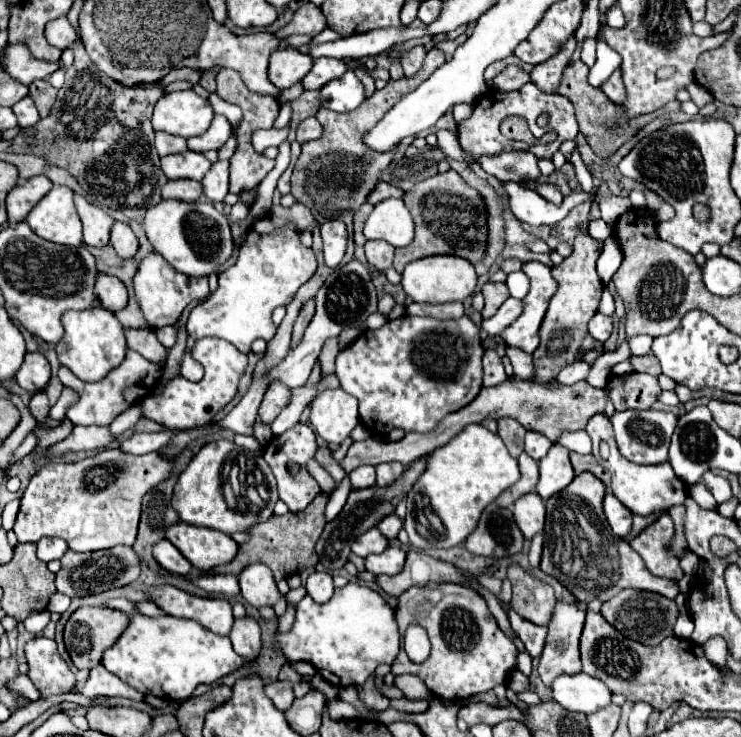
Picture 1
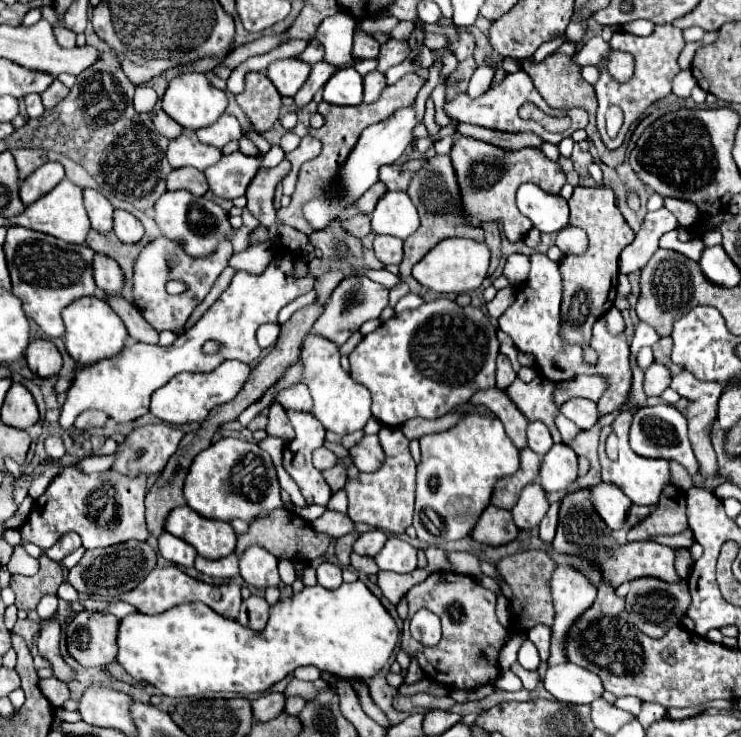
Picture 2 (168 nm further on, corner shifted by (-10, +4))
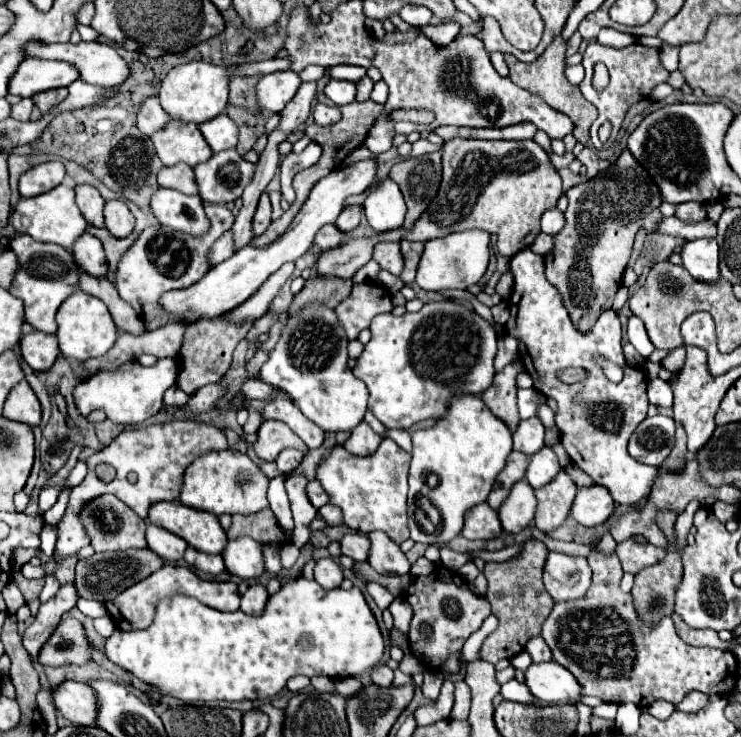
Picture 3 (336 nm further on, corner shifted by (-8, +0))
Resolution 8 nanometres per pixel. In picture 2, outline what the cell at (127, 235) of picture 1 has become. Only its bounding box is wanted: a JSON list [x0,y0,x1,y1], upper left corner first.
[113,209,143,243]

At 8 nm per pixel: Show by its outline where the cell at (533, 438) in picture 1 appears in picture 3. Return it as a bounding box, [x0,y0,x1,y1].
[513,417,545,455]

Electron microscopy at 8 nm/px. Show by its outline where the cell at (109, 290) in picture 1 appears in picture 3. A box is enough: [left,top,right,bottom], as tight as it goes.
[73,233,109,277]

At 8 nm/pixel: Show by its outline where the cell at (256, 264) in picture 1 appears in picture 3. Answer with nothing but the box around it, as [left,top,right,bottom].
[73,357,179,425]

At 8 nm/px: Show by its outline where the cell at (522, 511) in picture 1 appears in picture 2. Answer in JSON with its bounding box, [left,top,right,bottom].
[511,483,549,531]

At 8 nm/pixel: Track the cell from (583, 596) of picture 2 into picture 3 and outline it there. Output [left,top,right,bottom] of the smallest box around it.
[543,553,591,603]

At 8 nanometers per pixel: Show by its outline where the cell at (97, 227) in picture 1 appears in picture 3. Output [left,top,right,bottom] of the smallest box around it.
[75,185,105,227]

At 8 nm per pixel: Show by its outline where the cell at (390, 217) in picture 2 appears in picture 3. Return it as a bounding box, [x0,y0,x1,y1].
[363,177,407,233]

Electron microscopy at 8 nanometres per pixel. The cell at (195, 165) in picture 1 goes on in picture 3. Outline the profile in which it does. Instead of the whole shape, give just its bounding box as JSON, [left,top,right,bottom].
[151,121,213,167]

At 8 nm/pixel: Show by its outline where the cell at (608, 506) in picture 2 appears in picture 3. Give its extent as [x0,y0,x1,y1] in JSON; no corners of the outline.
[571,485,615,527]

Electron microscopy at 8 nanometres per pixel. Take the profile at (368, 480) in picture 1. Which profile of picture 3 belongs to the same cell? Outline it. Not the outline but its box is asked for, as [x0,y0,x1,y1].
[343,421,381,457]

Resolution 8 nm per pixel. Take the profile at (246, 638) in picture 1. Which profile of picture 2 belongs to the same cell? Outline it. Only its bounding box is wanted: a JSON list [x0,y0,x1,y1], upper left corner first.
[237,595,269,631]

